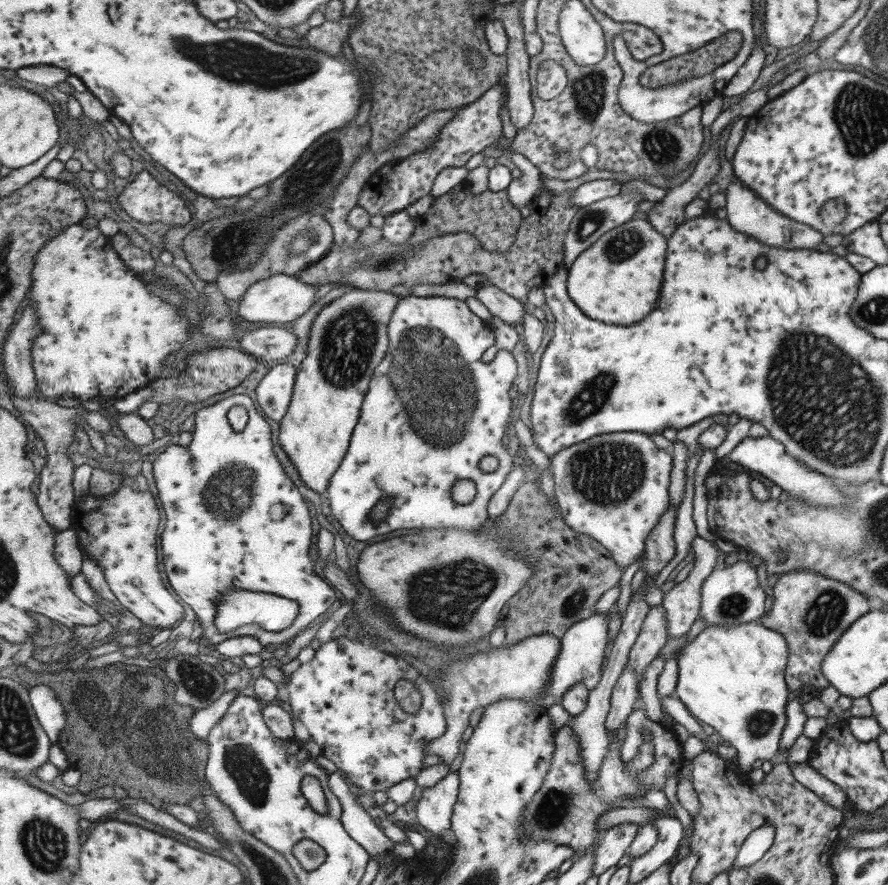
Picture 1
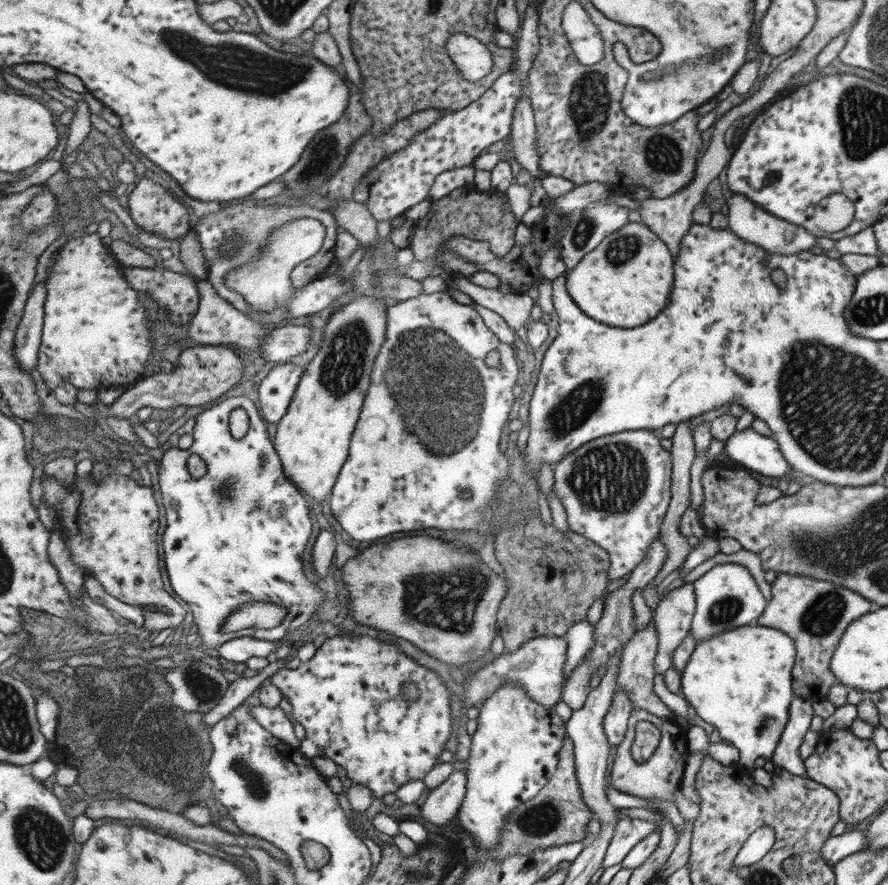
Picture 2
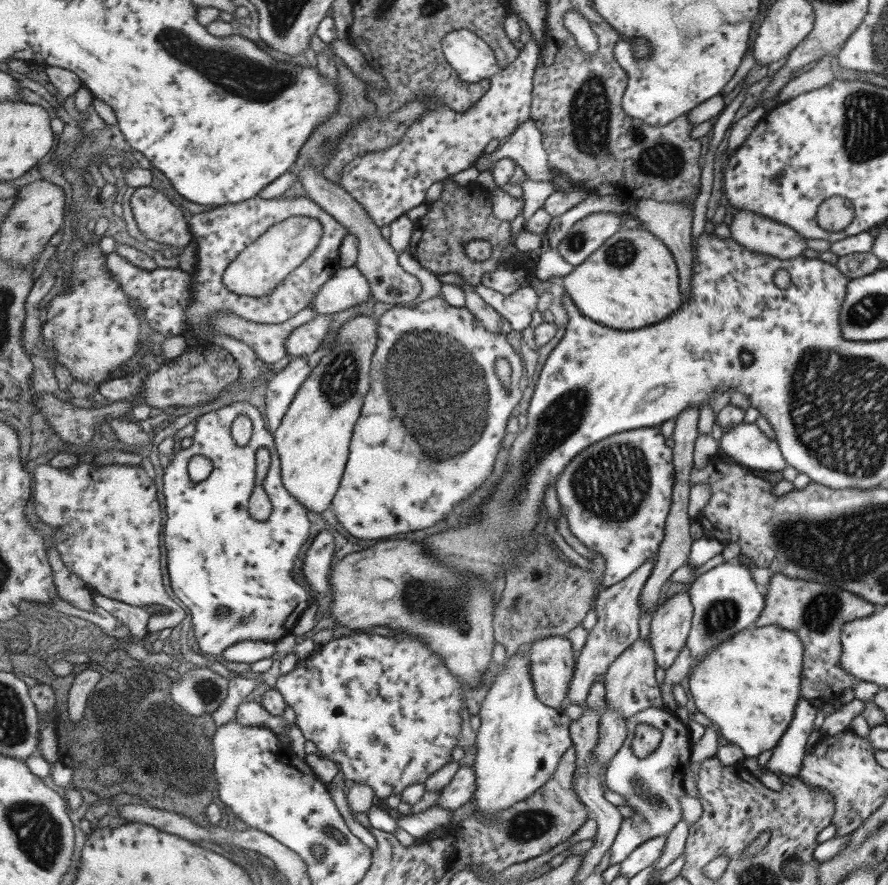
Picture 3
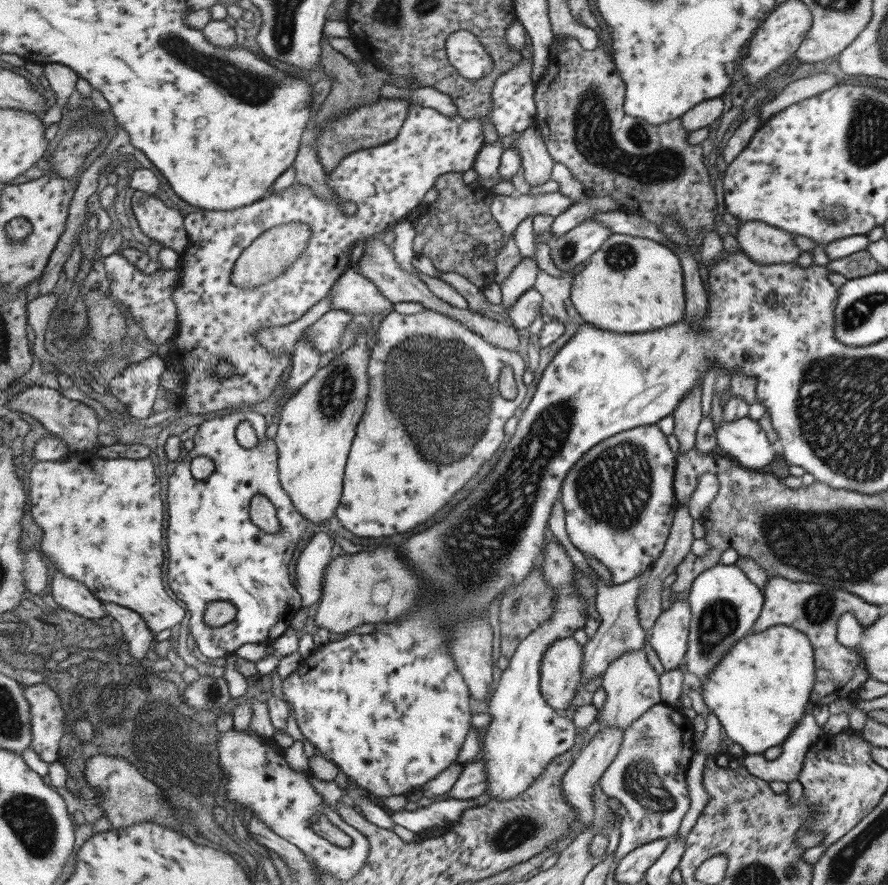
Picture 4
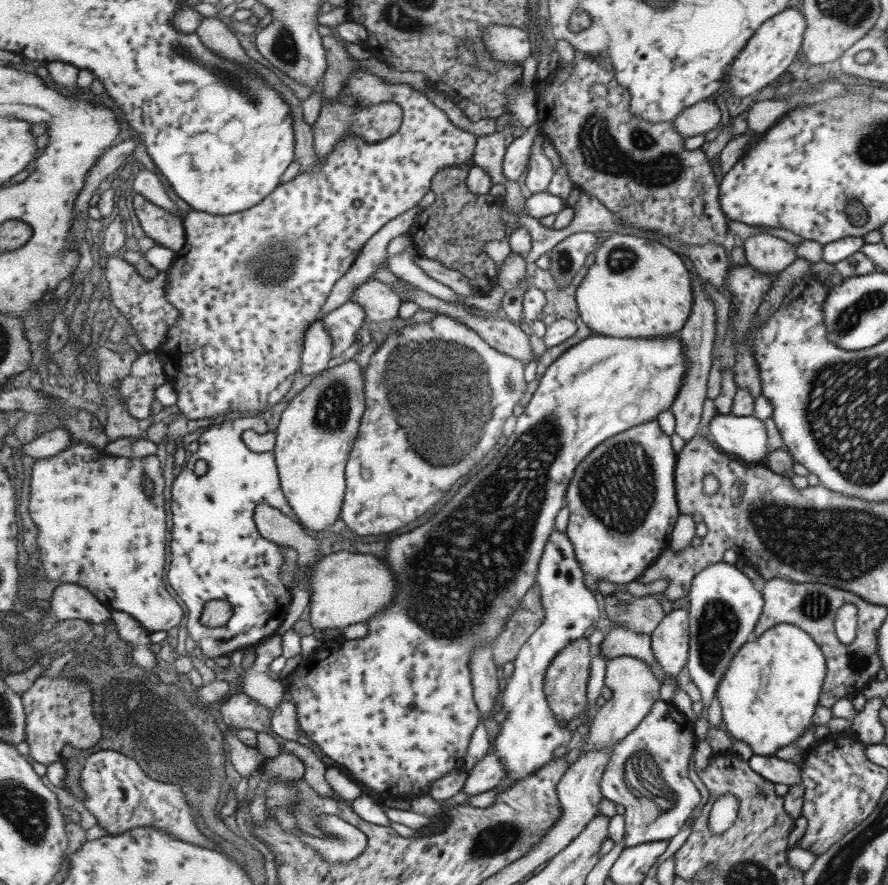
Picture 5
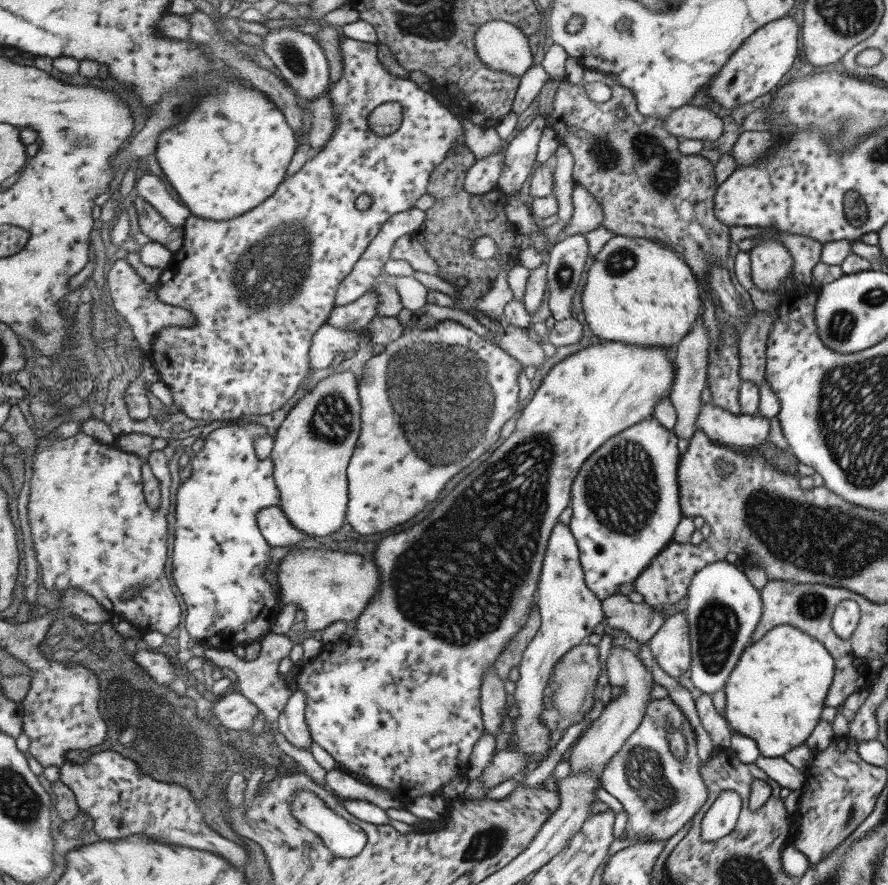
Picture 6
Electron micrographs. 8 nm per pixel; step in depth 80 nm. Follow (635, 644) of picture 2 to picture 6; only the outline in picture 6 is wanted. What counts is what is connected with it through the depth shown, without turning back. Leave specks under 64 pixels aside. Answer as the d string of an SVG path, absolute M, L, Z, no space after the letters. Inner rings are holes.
M613 646L608 652L605 664L608 684L616 691L613 698L603 706L600 716L592 721L580 734L580 739L571 744L565 758L569 760L569 774L593 773L599 781L603 767L609 764L612 756L623 746L625 740L637 729L649 706L649 689L653 686L652 676L634 655L623 646Z

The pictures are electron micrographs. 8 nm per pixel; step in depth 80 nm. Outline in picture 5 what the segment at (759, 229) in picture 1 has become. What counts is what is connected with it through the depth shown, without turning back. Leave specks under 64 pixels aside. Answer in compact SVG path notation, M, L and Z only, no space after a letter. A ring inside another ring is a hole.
M766 233L743 240L746 264L757 272L777 273L795 260L795 246Z

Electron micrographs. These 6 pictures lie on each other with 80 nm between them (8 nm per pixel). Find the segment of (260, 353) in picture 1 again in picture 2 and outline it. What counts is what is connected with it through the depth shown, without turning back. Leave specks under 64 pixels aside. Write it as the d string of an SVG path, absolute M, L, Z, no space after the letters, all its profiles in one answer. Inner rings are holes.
M306 325L276 328L262 342L261 356L267 362L284 363L309 350L315 330Z

